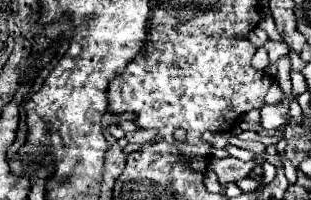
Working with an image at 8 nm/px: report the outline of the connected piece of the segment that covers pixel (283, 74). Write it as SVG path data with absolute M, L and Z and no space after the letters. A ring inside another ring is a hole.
M285 55L285 57L279 59L279 69L277 69L277 83L281 85L281 91L283 91L281 101L291 93L291 75L289 75L289 71L291 71L291 65L289 65L289 57Z

